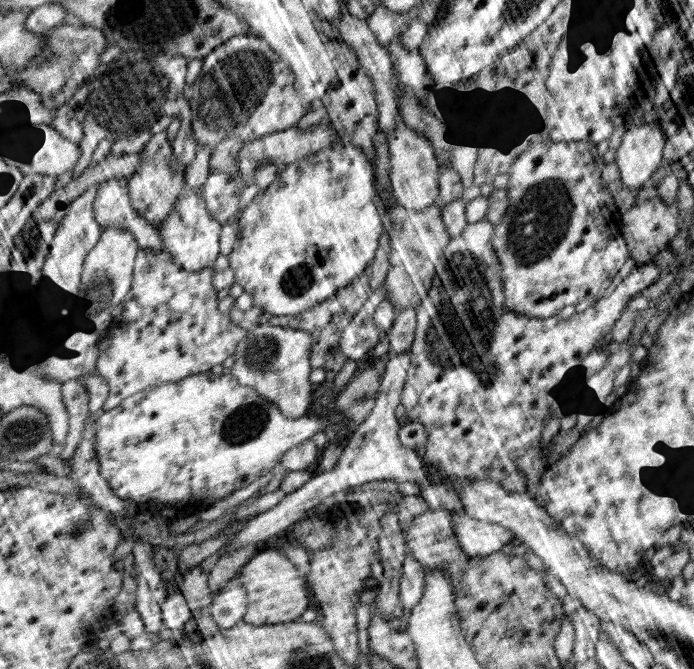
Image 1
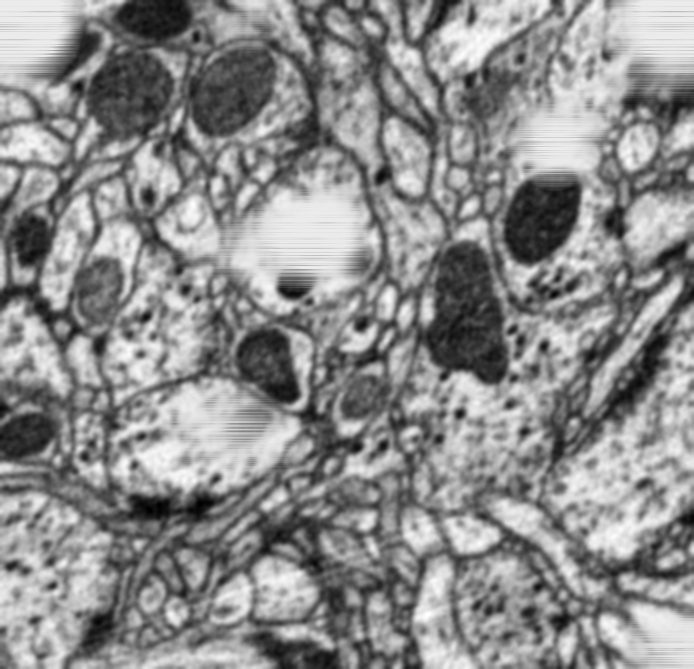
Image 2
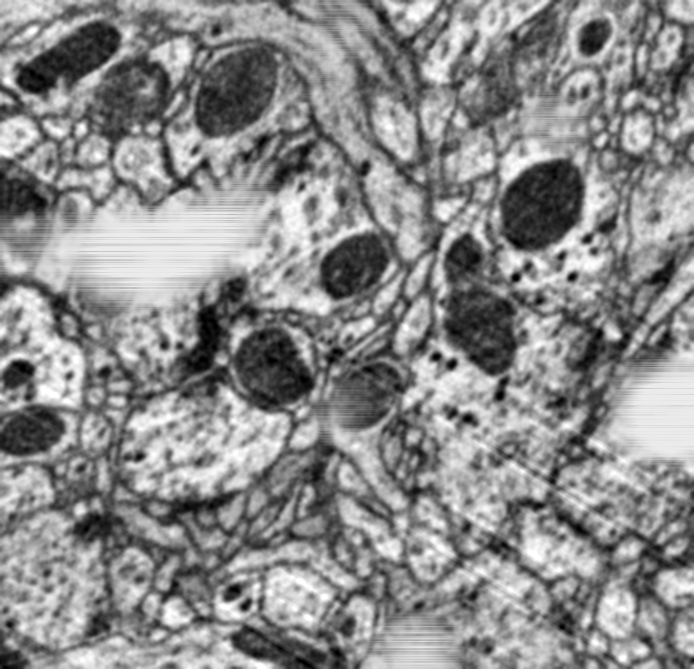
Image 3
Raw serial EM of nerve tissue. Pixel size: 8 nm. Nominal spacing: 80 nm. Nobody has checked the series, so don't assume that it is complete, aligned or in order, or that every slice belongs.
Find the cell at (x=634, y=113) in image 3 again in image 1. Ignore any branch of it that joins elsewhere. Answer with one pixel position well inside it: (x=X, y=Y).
(x=639, y=156)

